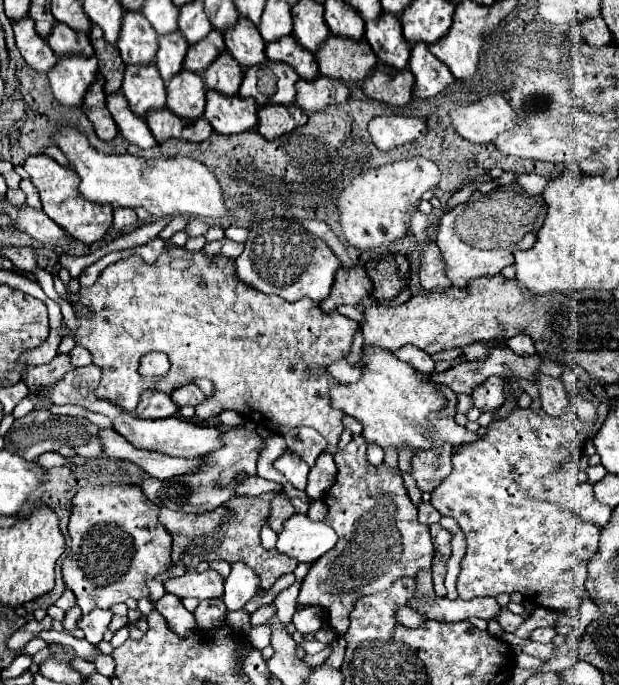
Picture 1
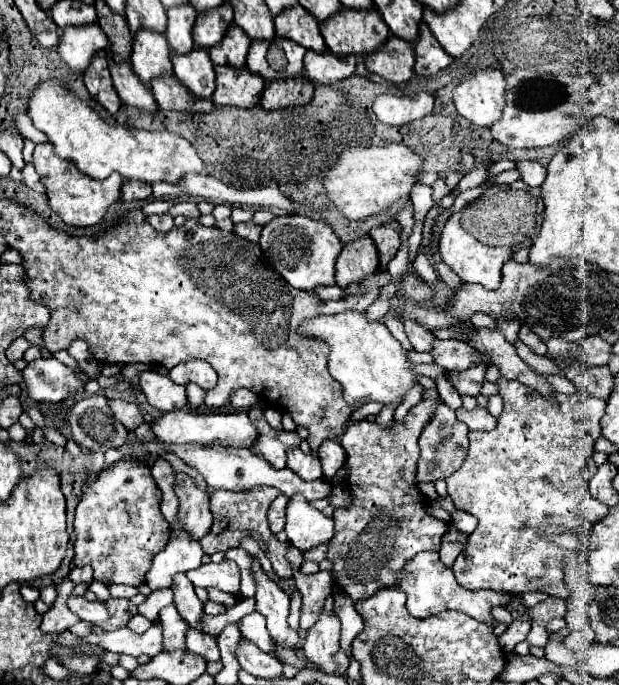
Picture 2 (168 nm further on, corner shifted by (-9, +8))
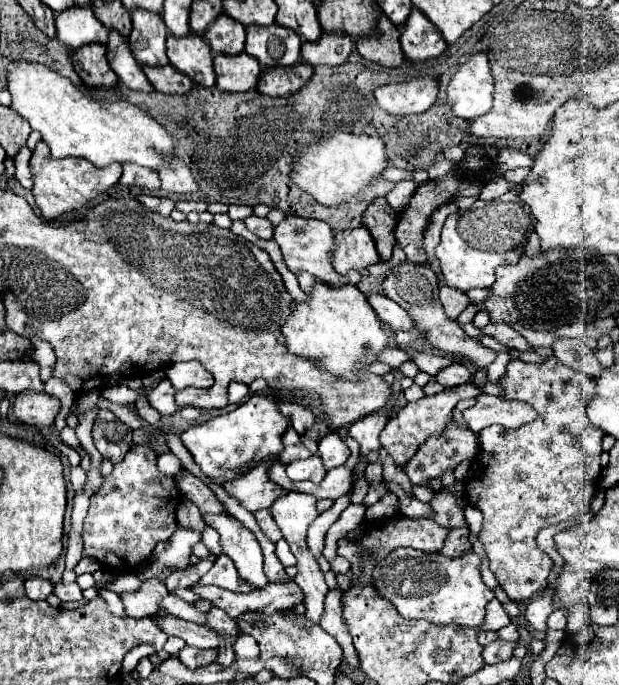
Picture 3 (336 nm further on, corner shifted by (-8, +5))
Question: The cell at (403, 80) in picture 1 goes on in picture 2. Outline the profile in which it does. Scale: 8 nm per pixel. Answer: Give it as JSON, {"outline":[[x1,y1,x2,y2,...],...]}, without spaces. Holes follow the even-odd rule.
{"outline":[[393,34,381,48,363,58,369,72,375,72,389,82,407,82,413,76,415,54,411,42,401,40]]}

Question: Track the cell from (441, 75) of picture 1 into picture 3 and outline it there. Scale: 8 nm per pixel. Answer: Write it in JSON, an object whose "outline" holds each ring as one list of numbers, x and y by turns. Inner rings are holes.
{"outline":[[412,9,406,25,400,31,400,45,404,55,410,61,424,63,428,59,436,59,446,51,446,43,436,27,426,19,424,13,418,9]]}

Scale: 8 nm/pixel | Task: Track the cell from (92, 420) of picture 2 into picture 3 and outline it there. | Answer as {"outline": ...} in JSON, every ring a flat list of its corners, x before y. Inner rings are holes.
{"outline":[[100,409,94,419,92,437,102,457,110,459,112,463,120,463,130,449,132,429,120,423,108,409]]}

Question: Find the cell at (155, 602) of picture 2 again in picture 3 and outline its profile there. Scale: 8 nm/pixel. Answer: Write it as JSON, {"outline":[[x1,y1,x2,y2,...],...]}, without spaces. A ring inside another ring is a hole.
{"outline":[[144,581,136,593,122,593,126,615,130,617,154,617,160,613,160,601,168,595,164,583]]}

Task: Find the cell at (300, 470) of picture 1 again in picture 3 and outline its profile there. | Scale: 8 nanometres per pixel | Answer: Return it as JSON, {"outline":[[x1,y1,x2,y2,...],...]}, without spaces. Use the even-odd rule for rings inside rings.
{"outline":[[308,457,308,459,300,459,300,461,292,461,286,465,286,473,292,481,302,481,302,479,310,479,314,483,320,483,322,477,326,475,326,469,322,465,320,457]]}

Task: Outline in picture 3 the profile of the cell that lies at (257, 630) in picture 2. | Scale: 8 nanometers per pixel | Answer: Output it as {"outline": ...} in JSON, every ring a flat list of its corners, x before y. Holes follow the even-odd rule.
{"outline":[[168,595,166,599,162,599,162,609,166,613,172,613,174,617,180,617,184,621,194,621,194,623,200,623,200,625,206,625,206,613,194,609,190,603,174,597,174,595]]}

